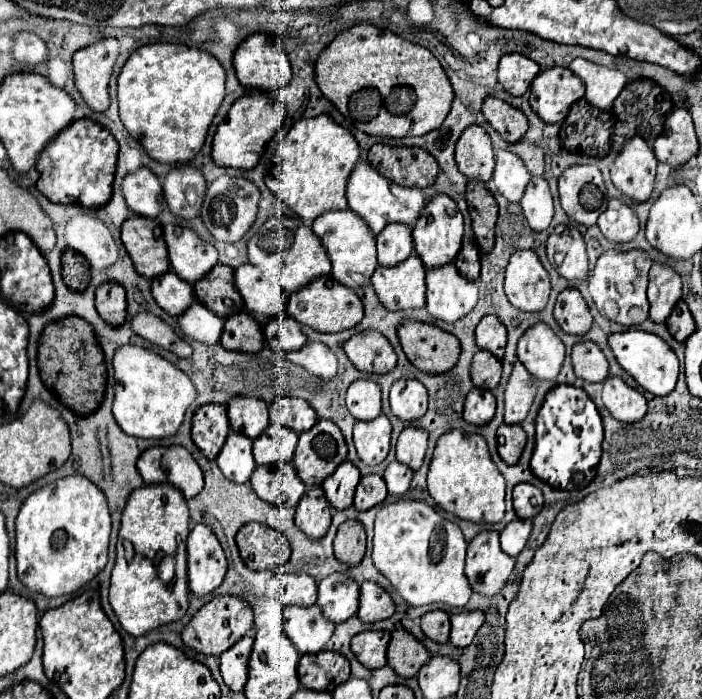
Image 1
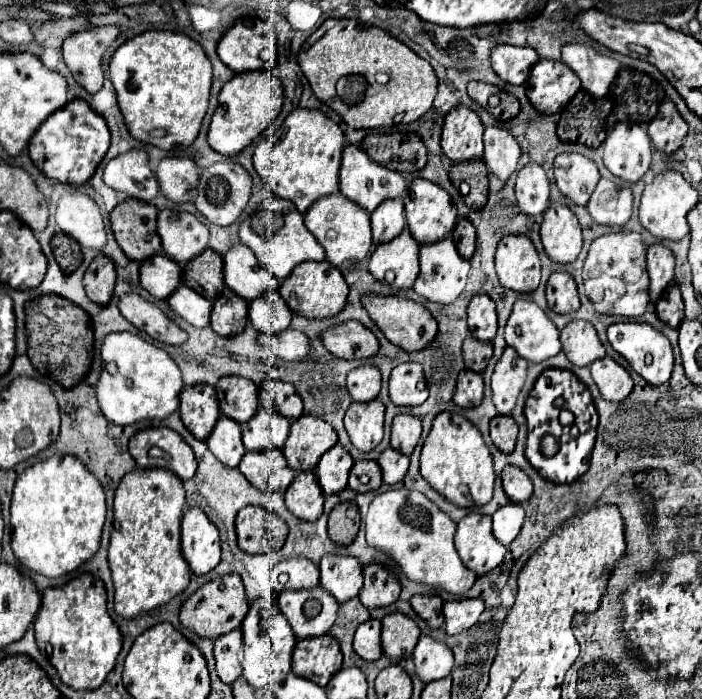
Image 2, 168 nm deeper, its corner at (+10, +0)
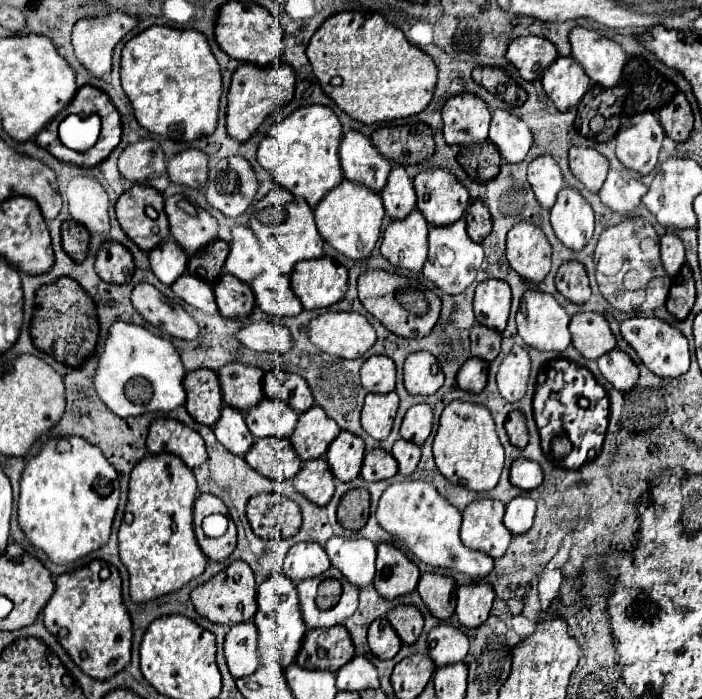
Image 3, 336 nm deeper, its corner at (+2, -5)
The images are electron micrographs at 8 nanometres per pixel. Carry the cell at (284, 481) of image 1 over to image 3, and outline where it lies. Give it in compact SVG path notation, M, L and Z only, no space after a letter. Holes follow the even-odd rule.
M257 439L245 455L245 461L261 475L273 481L295 477L301 469L301 459L291 441L285 439Z

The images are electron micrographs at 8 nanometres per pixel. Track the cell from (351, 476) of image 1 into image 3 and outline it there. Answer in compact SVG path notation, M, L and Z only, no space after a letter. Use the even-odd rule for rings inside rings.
M341 431L329 445L325 457L331 465L333 475L341 481L349 481L359 475L363 453L365 453L365 443L357 435Z

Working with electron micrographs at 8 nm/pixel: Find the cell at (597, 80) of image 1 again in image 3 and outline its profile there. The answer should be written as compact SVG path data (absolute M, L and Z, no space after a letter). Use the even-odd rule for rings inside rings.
M573 27L571 33L569 33L569 41L571 41L571 47L573 47L571 57L581 63L581 67L585 69L585 73L591 77L593 83L599 83L603 87L617 85L617 81L621 79L627 55L613 39L607 39L607 37L599 35L593 29L587 29L587 27Z

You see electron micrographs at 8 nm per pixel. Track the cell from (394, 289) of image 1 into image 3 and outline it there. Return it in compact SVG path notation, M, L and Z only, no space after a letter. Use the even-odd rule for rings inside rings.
M411 211L407 219L391 221L381 241L381 253L395 267L421 271L427 259L427 221L421 211Z

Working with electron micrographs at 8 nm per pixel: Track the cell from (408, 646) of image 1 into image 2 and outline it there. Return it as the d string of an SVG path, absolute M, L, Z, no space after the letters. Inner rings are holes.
M401 612L389 614L381 620L381 644L387 658L409 658L419 640L417 624Z

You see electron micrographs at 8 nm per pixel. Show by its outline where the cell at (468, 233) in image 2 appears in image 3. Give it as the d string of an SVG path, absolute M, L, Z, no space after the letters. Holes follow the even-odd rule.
M473 201L467 211L465 211L465 221L467 221L467 231L469 237L473 237L475 241L483 241L485 235L489 235L491 231L491 215L489 209L483 201Z

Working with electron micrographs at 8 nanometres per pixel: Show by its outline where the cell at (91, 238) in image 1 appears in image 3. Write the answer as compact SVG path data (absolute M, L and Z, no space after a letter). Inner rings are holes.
M73 177L67 185L67 203L71 219L85 223L91 233L105 233L109 229L109 197L95 177Z

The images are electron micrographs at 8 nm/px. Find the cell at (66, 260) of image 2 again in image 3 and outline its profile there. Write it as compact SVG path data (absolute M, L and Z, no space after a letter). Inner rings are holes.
M67 219L61 225L61 241L63 241L63 249L65 253L73 259L73 261L83 261L87 257L87 247L89 247L89 231L85 229L85 225Z

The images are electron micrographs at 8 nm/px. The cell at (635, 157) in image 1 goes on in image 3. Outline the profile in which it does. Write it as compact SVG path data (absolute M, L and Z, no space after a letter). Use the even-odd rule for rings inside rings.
M647 111L647 113L623 117L615 139L617 139L617 157L621 159L621 163L633 171L639 171L641 175L647 175L657 165L657 157L659 157L661 141L665 139L665 131L659 119L651 111Z

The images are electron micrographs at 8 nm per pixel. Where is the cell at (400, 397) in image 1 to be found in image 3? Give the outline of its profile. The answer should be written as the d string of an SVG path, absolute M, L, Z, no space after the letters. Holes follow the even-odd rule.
M429 351L411 353L403 367L405 387L411 395L433 395L443 385L443 371Z

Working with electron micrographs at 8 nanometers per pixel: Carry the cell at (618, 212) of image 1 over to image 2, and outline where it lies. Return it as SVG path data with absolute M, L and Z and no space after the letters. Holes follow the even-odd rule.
M599 180L589 204L589 214L601 226L615 226L623 228L633 210L633 196L629 188L619 188L609 180Z

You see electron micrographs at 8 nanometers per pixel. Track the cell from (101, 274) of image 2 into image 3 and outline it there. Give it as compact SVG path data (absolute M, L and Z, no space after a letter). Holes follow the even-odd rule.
M113 239L103 241L103 245L97 251L97 261L95 261L95 269L101 275L101 279L105 279L107 283L123 285L131 279L133 267L135 267L133 257L127 247L123 247L121 243Z

